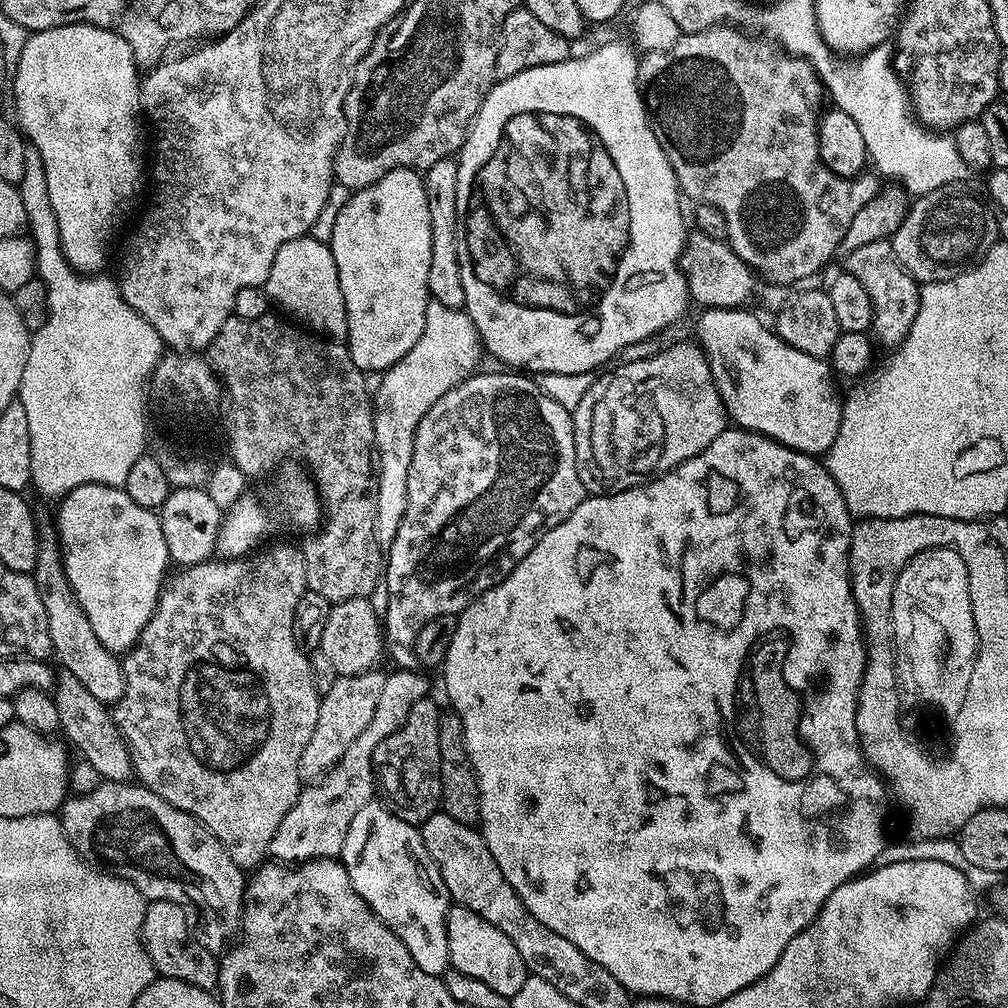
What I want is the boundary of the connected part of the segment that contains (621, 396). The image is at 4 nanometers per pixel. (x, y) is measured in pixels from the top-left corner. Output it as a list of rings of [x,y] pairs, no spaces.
[[[673,342],[654,354],[654,358],[617,363],[612,366],[616,368],[601,371],[594,386],[586,390],[582,402],[571,409],[578,478],[585,493],[607,494],[637,488],[694,458],[694,454],[706,450],[706,446],[724,432],[726,413],[716,383],[712,380],[712,371],[708,369],[708,359],[699,343],[691,343]]]

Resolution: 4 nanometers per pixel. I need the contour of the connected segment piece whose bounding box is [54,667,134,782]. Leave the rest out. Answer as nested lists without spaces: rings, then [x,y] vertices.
[[[63,667],[56,672],[54,699],[60,719],[60,732],[68,738],[67,743],[73,749],[76,747],[80,751],[82,759],[90,762],[90,766],[94,766],[94,770],[98,770],[104,780],[131,781],[134,776],[132,751],[118,730],[116,717],[109,705],[98,702],[98,698],[94,698],[94,694],[90,694],[90,690],[86,690],[86,686],[82,686],[82,682],[78,682],[78,678],[74,678],[74,674]]]

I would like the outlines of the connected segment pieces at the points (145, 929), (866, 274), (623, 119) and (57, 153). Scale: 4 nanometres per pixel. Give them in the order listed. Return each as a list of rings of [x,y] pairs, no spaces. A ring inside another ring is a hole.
[[[165,900],[151,901],[144,909],[140,939],[157,973],[166,978],[190,982],[190,986],[215,989],[220,983],[217,953],[206,950],[192,936],[187,912],[182,906]]]
[[[891,239],[878,242],[866,242],[866,246],[858,246],[858,250],[847,253],[843,257],[843,271],[848,272],[862,284],[862,290],[872,303],[871,331],[876,332],[875,339],[895,349],[902,343],[906,334],[910,334],[910,326],[914,326],[914,318],[918,318],[918,302],[920,301],[921,285],[916,283],[912,275],[899,262],[892,249]]]
[[[604,44],[601,48],[596,48],[593,52],[586,53],[585,56],[575,56],[573,55],[569,59],[550,66],[534,66],[534,70],[522,70],[522,74],[514,74],[510,78],[493,83],[478,110],[475,120],[472,122],[471,128],[468,129],[468,137],[464,139],[464,147],[458,153],[458,206],[456,209],[458,210],[463,239],[468,239],[466,254],[460,257],[460,269],[466,286],[466,311],[478,330],[483,351],[487,355],[489,352],[494,359],[501,360],[504,363],[501,365],[507,366],[512,370],[519,370],[524,374],[539,374],[541,372],[549,372],[550,374],[586,374],[587,372],[596,372],[603,369],[609,362],[615,361],[626,346],[630,346],[634,342],[642,342],[646,338],[671,329],[673,327],[671,324],[675,320],[682,319],[684,311],[687,310],[688,304],[690,305],[688,283],[684,277],[684,272],[680,269],[680,255],[684,252],[686,243],[684,212],[680,209],[682,193],[680,184],[676,181],[674,170],[654,134],[652,122],[648,119],[648,110],[644,106],[644,97],[636,83],[638,70],[640,69],[637,53],[632,53],[624,44]]]
[[[71,24],[70,26],[58,26],[50,30],[42,30],[29,35],[26,46],[22,46],[22,54],[14,65],[14,75],[10,80],[12,88],[12,100],[16,103],[15,123],[18,125],[25,141],[30,142],[31,147],[42,158],[46,170],[46,186],[50,186],[50,202],[54,202],[54,218],[58,218],[58,234],[62,242],[62,248],[66,258],[73,264],[76,271],[85,274],[96,274],[108,260],[108,243],[116,232],[116,227],[124,220],[124,215],[132,208],[136,195],[140,192],[140,183],[146,180],[146,164],[140,161],[140,120],[142,121],[142,109],[140,106],[140,82],[141,73],[134,54],[130,50],[130,42],[121,36],[119,31],[112,28],[99,28],[93,24]]]

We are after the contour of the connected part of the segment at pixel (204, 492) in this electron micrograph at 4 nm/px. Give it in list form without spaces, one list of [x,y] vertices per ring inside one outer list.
[[[207,487],[173,488],[158,509],[162,538],[166,538],[168,559],[181,569],[193,568],[196,564],[207,564],[217,555],[216,543],[220,533],[222,509],[210,498]]]

